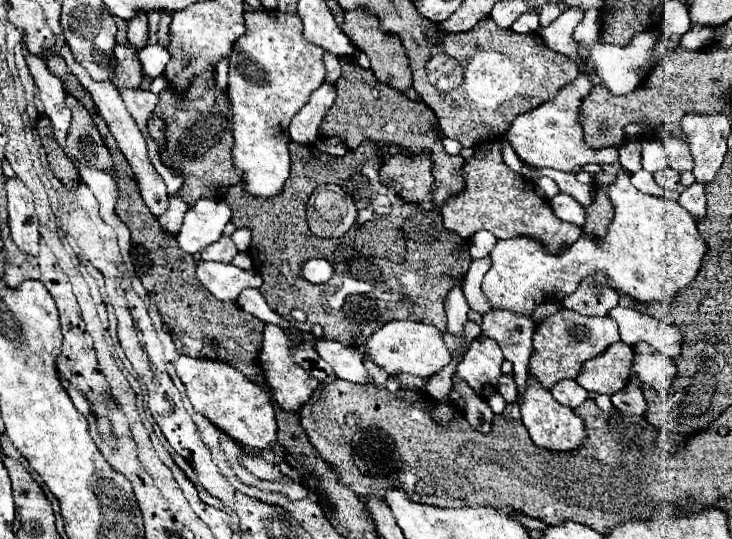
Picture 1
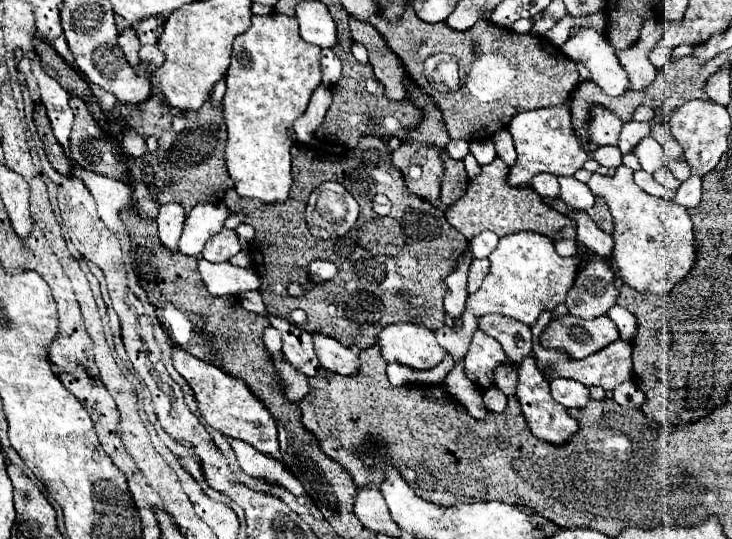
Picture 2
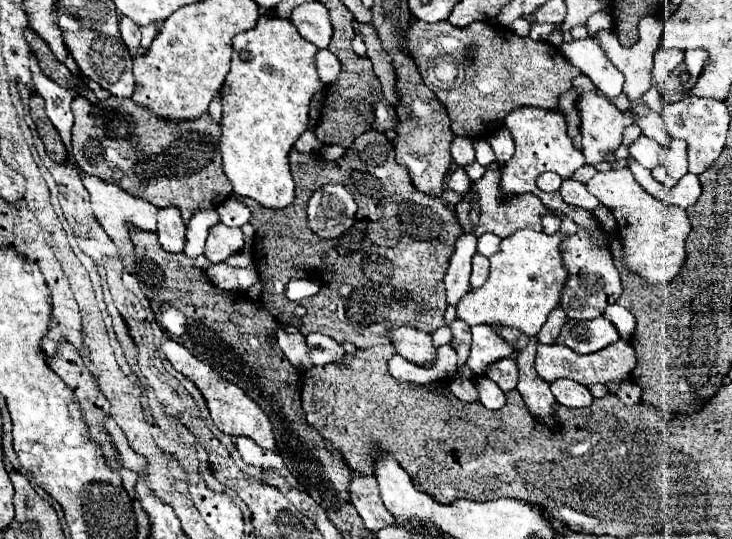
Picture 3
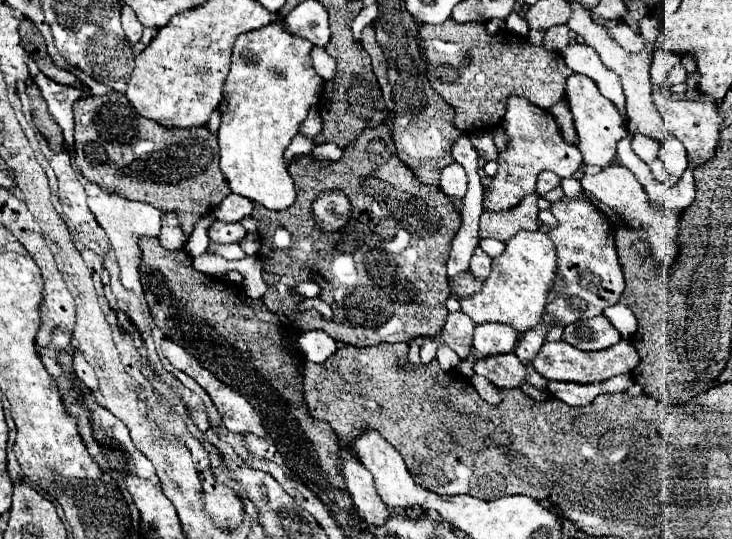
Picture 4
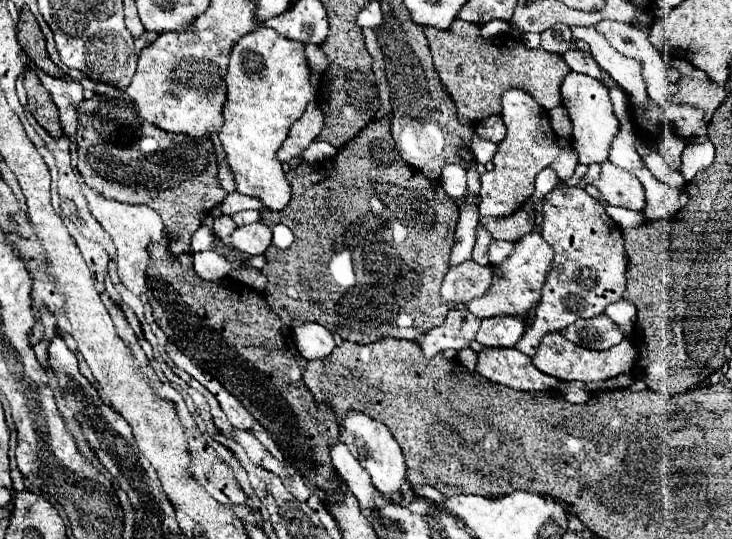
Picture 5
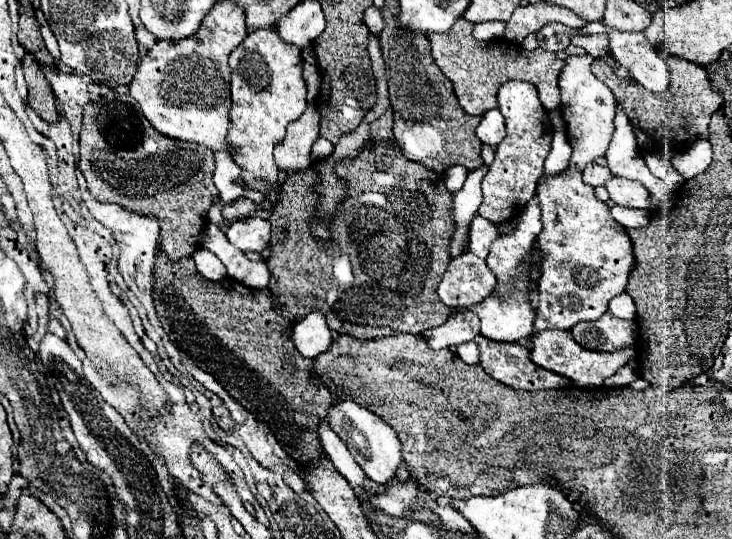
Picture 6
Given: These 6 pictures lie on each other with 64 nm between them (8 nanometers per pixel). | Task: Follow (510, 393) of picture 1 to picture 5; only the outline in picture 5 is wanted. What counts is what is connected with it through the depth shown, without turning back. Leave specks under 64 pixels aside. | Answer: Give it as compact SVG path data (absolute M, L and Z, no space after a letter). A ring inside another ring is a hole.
M482 348L476 372L514 390L552 390L562 384L562 380L540 372L530 356L524 356L516 348Z

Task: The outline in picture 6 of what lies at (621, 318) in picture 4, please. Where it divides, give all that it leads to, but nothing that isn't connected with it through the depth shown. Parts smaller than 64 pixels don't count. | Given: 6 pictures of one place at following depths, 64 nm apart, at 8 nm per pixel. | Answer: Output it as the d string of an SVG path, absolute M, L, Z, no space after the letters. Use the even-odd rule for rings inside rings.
M622 292L618 294L616 298L612 298L610 306L608 306L608 312L622 318L622 320L634 320L636 318L636 306L634 306L634 300Z

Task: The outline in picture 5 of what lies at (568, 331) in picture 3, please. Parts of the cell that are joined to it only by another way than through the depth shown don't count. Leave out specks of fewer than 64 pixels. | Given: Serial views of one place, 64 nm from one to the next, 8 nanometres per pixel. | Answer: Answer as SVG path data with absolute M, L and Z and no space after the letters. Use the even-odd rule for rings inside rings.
M606 314L570 324L564 330L564 336L588 350L608 350L628 338L628 334L620 332L620 326L614 324Z

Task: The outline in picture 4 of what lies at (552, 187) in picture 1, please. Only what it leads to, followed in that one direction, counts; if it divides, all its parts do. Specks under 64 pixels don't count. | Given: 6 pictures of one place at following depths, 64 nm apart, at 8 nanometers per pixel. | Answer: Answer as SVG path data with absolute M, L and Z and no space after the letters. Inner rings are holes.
M542 172L542 174L538 176L536 192L538 192L538 194L546 194L546 192L550 192L554 186L558 186L558 184L560 184L560 178L558 178L554 172Z

